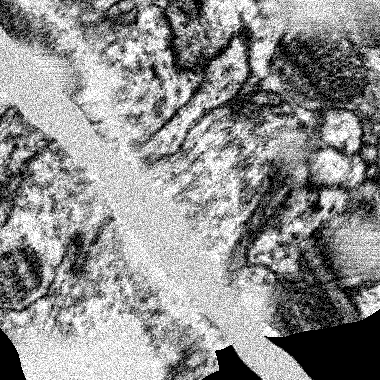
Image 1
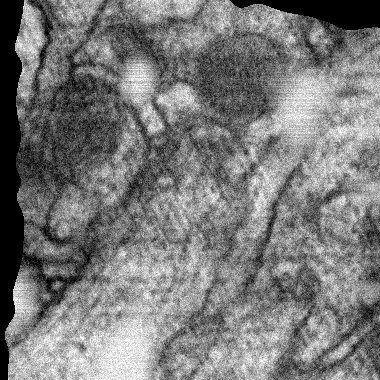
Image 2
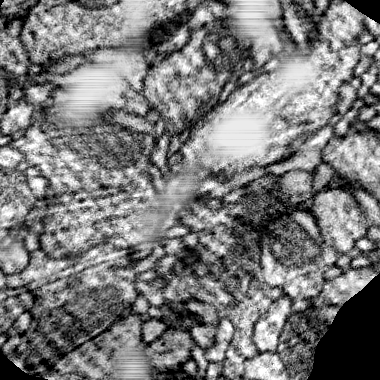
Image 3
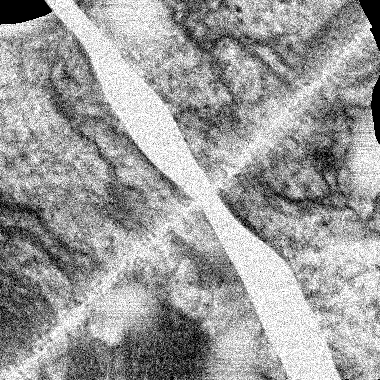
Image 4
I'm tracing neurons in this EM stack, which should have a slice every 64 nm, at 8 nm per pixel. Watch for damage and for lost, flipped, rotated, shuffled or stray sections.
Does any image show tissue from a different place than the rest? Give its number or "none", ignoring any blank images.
3

